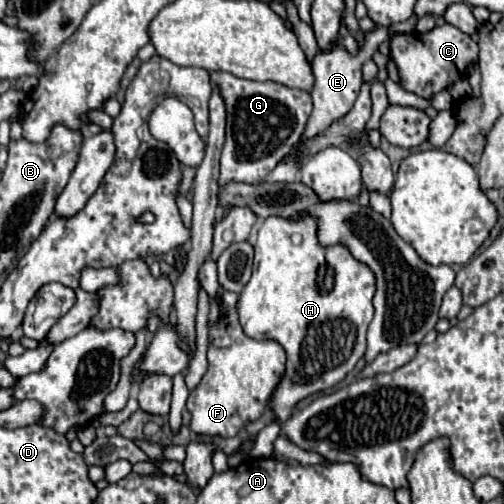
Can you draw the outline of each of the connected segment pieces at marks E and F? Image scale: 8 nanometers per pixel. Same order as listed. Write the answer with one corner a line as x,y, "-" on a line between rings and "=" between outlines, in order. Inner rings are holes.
335,42
329,50
323,50
323,52
319,50
319,54
313,58
311,63
312,72
315,74
315,88
311,92
313,114
311,114
311,120
307,122
307,128
301,136
301,140
319,134
327,124
331,124
331,120
337,120
339,116
347,114
353,108
353,102
361,90
361,84
363,84
361,66
369,56
365,52
349,56
345,50
343,52
341,50
343,50
341,44
=
225,292
223,302
227,314
209,326
209,370
187,400
187,410
191,412
189,428
203,436
235,436
247,422
257,420
267,410
287,362
287,354
279,342
253,340
241,330
235,312
237,294

